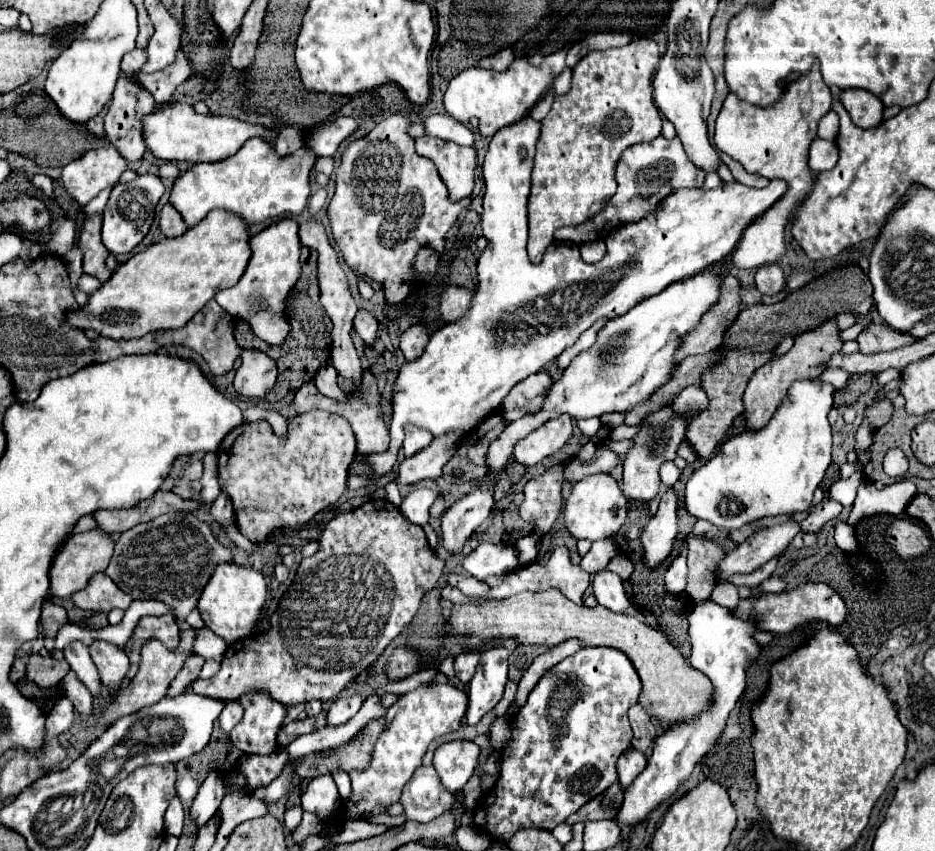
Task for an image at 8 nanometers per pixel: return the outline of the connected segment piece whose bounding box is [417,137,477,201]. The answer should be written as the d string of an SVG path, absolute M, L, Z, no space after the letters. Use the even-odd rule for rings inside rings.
M419 137L417 153L431 159L441 179L445 181L451 199L463 199L471 195L477 167L477 151L475 147L461 147L453 141L437 139L437 137ZM433 153L433 155L431 155Z

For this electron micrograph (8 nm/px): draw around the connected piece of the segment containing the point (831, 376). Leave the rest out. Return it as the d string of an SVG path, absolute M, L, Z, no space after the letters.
M827 369L823 371L823 375L817 377L821 383L831 383L831 387L835 387L835 391L843 389L847 385L847 379L849 379L849 373L841 371L841 369Z

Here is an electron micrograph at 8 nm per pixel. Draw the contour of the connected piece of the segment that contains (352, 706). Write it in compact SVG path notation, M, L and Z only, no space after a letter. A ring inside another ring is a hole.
M345 695L345 697L339 697L331 703L331 709L329 709L329 717L327 717L327 725L329 727L337 727L337 725L343 725L347 723L363 705L363 697L361 695Z

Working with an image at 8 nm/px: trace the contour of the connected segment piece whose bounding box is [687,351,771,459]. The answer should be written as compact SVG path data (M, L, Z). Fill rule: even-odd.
M729 351L725 361L719 363L711 373L703 375L703 391L709 397L709 409L695 417L687 429L687 441L693 443L693 449L701 459L709 459L717 447L717 443L723 439L725 431L731 427L733 419L743 413L743 391L751 379L751 375L769 361L771 353L747 353L747 351Z

